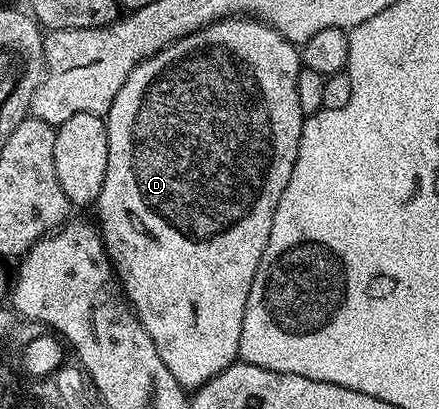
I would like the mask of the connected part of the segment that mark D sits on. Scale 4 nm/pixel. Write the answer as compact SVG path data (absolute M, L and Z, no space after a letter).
M219 19L217 23L193 31L136 65L124 85L120 85L120 93L116 93L104 116L108 133L108 173L104 177L104 189L100 189L96 204L96 223L102 232L102 244L106 247L106 255L114 266L114 273L130 306L144 325L148 337L152 337L156 353L160 353L160 361L168 365L168 373L176 377L183 389L203 387L209 379L228 369L239 358L238 346L248 293L252 289L260 257L264 257L268 237L272 233L272 217L276 213L276 205L288 185L288 177L292 177L292 165L296 165L298 142L302 136L304 116L296 94L296 77L304 63L303 60L298 60L298 51L295 44L289 43L277 29L269 27L260 19Z

